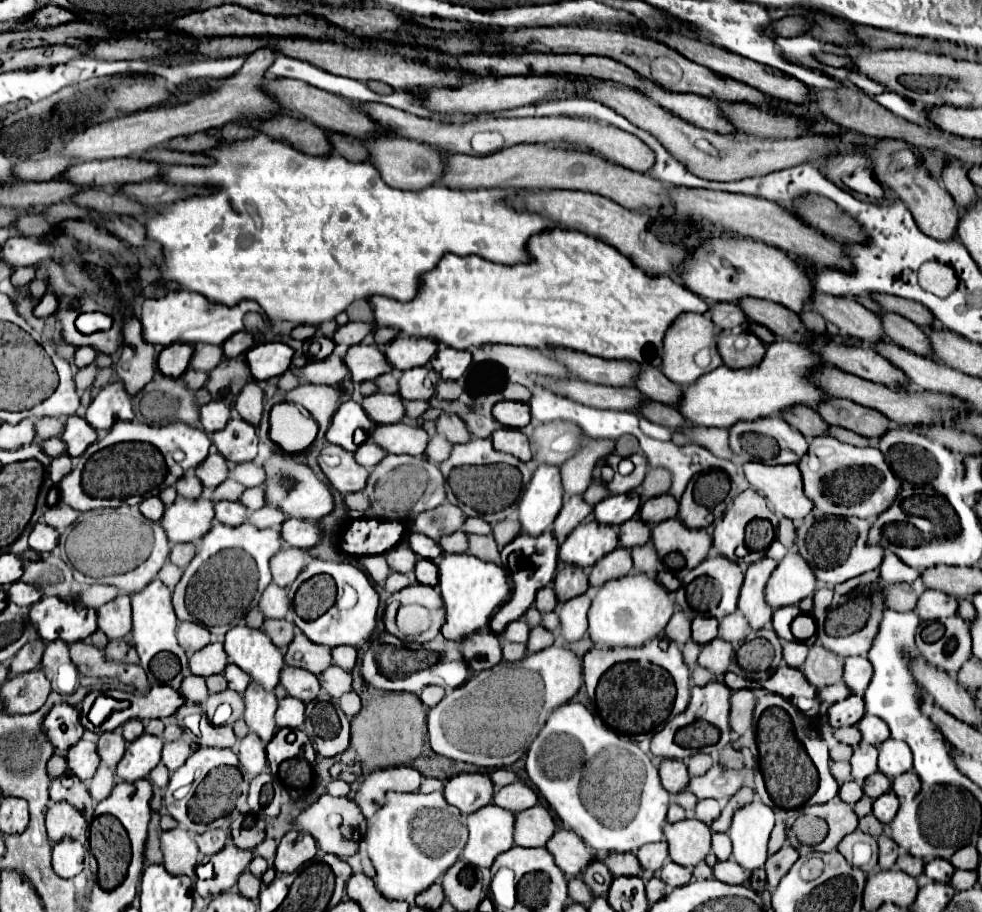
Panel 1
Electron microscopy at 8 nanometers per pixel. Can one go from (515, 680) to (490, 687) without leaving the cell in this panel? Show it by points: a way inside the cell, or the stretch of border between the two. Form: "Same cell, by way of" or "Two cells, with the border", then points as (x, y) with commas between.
Same cell, by way of (502, 683)

